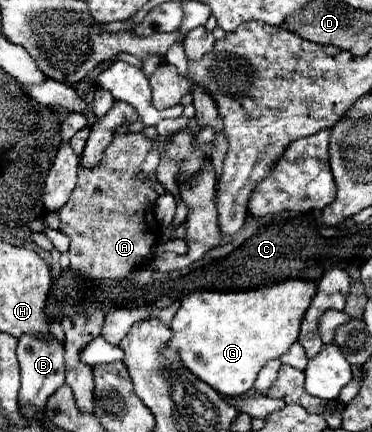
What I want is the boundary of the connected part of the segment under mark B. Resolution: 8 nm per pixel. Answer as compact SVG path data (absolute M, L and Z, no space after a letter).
M22 336L18 342L18 362L22 370L22 388L18 392L20 408L42 410L50 394L56 392L64 384L64 350L62 344L52 338L48 344L34 336Z

